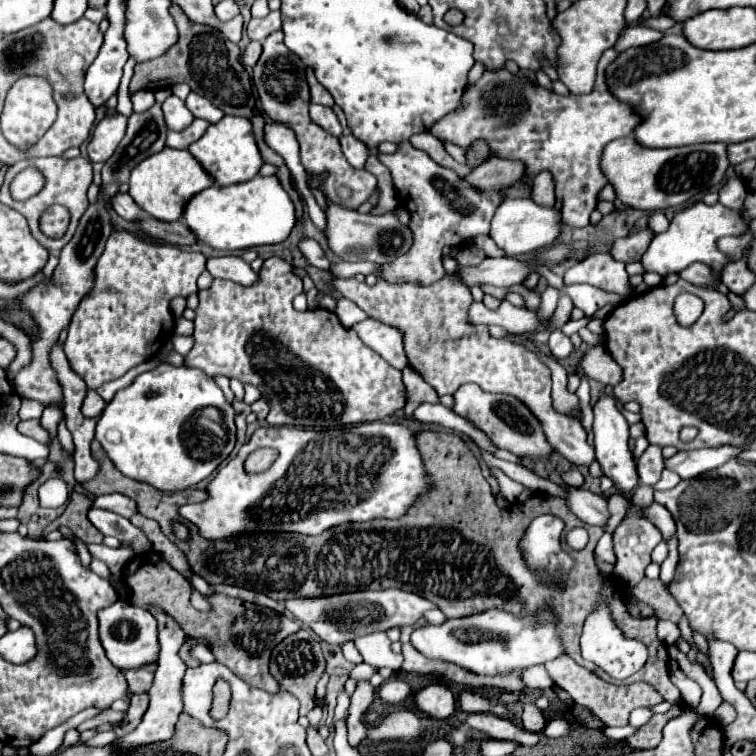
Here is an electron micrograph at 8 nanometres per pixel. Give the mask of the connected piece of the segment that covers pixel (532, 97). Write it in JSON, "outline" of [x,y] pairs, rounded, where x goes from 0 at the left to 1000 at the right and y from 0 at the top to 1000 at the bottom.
{"outline":[[[804,65],[796,73],[796,78],[791,83],[788,115],[778,126],[743,128],[730,120],[722,120],[720,115],[709,115],[701,104],[696,104],[696,99],[677,99],[672,91],[661,91],[656,97],[643,94],[630,112],[616,115],[616,120],[611,126],[611,134],[619,136],[616,144],[603,144],[603,147],[593,149],[587,157],[574,163],[569,176],[577,179],[579,184],[593,184],[593,187],[608,192],[611,197],[619,197],[627,184],[638,181],[646,187],[646,192],[656,208],[690,210],[696,216],[696,231],[701,237],[706,237],[714,226],[722,226],[722,224],[730,226],[730,231],[735,237],[735,261],[741,261],[746,266],[743,269],[746,295],[754,300],[772,300],[772,298],[778,298],[778,287],[791,269],[791,255],[796,253],[799,245],[804,245],[804,239],[802,239],[802,234],[796,234],[796,224],[794,224],[796,197],[812,184],[836,179],[841,165],[849,160],[849,152],[836,139],[815,134],[815,128],[807,123],[807,118],[802,112],[802,91],[810,81],[815,81],[817,73],[820,70],[815,65]]]}

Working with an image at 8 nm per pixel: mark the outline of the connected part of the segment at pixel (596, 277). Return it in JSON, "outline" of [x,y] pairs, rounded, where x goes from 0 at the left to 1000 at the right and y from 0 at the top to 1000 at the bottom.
{"outline":[[[791,335],[780,337],[765,348],[759,348],[749,361],[746,361],[746,377],[759,377],[759,374],[778,374],[786,380],[794,380],[799,385],[812,385],[820,390],[836,390],[831,382],[831,361],[828,361],[828,348],[812,345],[807,335]]]}

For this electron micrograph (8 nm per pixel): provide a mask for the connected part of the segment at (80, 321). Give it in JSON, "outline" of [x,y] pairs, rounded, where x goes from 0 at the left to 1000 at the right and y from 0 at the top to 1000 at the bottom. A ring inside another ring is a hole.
{"outline":[[[151,306],[146,311],[127,351],[127,377],[122,388],[106,398],[85,454],[85,467],[93,478],[93,485],[114,504],[116,515],[130,515],[132,509],[161,499],[175,485],[209,470],[230,438],[225,396],[262,388],[259,369],[270,356],[272,340],[267,335],[243,332],[222,321],[198,321],[196,316],[188,316],[172,306]]]}

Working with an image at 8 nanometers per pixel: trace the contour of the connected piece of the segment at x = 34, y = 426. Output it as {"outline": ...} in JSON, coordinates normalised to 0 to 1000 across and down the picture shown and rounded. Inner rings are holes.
{"outline":[[[26,557],[24,560],[24,570],[29,575],[37,575],[53,586],[61,586],[63,583],[63,573],[53,565],[53,557]]]}

